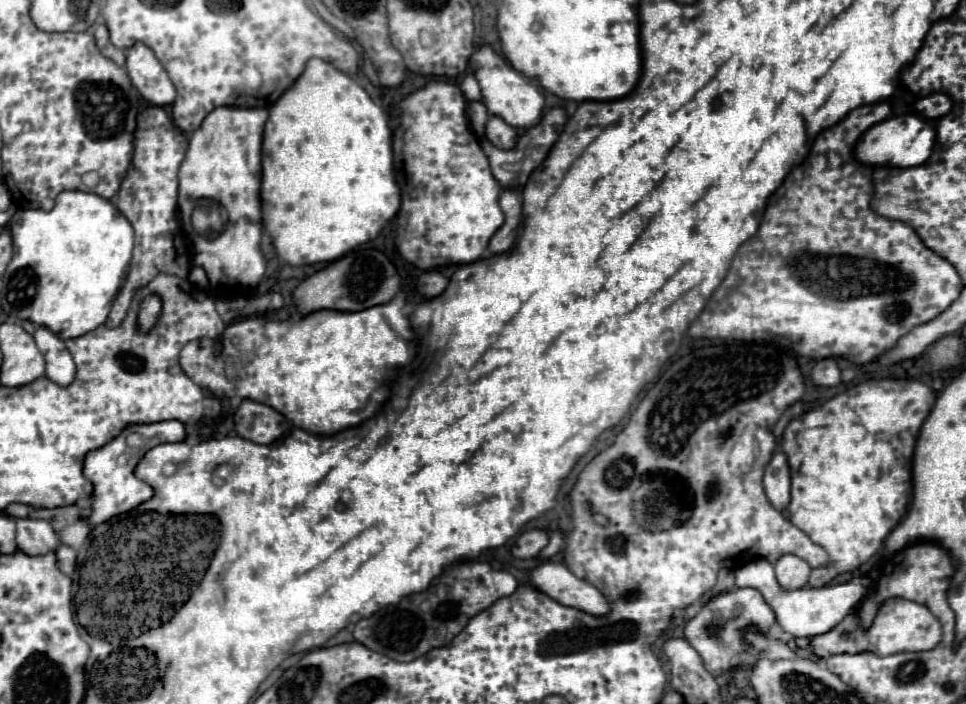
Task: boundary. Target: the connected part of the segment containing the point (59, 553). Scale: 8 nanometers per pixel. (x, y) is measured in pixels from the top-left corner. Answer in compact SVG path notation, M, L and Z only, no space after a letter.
M60 546L56 550L56 558L58 558L58 568L64 572L64 574L72 574L74 568L76 568L76 550L70 548L70 546Z

